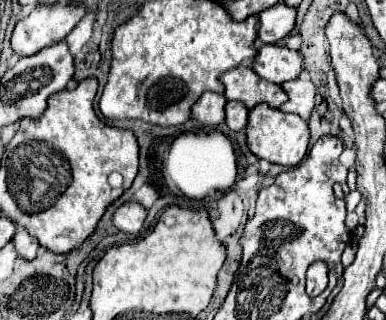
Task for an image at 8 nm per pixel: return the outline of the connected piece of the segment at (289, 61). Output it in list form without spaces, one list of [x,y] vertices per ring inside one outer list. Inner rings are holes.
[[[264,44],[258,48],[256,58],[252,60],[252,70],[272,84],[282,84],[298,78],[302,72],[302,56],[286,46]]]

